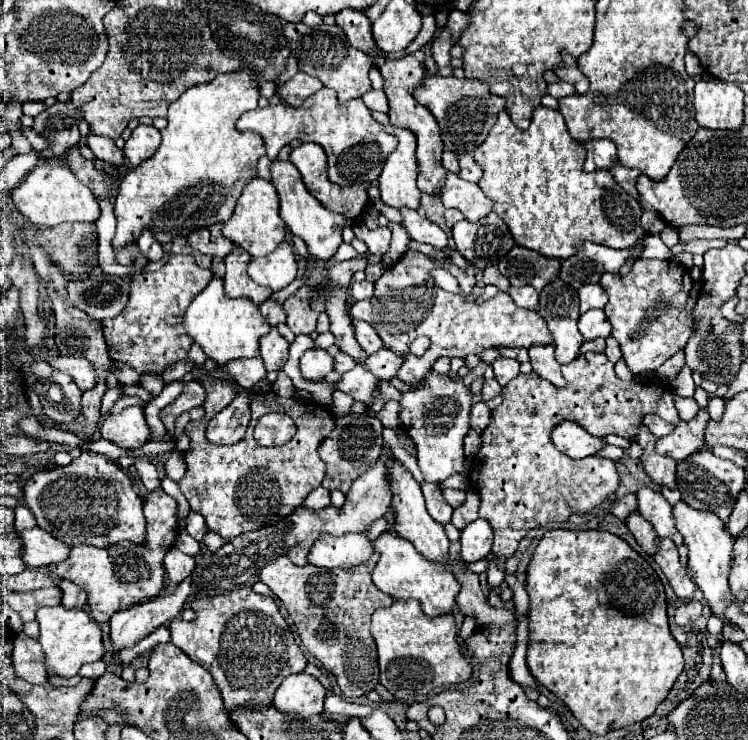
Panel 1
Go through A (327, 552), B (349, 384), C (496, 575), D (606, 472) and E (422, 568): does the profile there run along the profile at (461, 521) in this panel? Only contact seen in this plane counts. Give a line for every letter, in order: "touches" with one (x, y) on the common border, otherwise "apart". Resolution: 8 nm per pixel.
A: apart
B: apart
C: apart
D: touches (479, 502)
E: apart

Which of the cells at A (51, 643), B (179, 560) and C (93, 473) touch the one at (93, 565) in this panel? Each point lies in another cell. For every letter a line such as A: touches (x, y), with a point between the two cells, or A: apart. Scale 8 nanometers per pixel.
A: touches (92, 616)
B: touches (163, 563)
C: touches (122, 540)

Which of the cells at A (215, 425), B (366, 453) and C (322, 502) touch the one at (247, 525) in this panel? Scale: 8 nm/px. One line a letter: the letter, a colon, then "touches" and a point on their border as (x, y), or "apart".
A: touches (223, 409)
B: touches (318, 452)
C: touches (309, 493)

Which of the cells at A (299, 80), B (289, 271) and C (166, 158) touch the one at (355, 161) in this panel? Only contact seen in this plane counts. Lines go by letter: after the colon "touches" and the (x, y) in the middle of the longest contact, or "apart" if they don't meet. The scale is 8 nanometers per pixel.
A: touches (306, 98)
B: apart
C: touches (251, 129)

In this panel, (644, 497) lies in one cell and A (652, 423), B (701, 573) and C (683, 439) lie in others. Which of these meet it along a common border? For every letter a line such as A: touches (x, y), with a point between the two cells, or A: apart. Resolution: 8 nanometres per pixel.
A: apart
B: touches (676, 527)
C: apart

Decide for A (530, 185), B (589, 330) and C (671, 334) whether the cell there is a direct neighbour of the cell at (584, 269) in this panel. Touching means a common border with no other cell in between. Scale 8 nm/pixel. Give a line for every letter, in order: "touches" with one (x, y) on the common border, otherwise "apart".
A: touches (598, 243)
B: apart
C: touches (606, 271)

